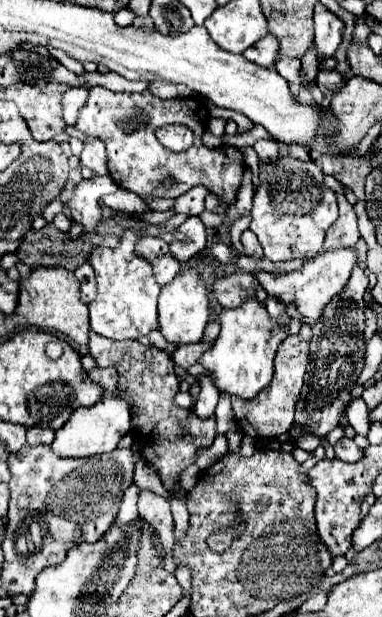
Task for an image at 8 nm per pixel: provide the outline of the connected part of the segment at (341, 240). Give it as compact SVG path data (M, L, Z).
M337 193L337 205L339 205L339 219L331 225L331 231L327 231L327 239L323 241L323 251L319 251L319 255L321 255L321 253L325 253L325 251L329 251L329 249L353 247L353 245L357 243L357 239L359 239L357 215L355 215L355 211L353 211L353 205L345 199L345 195L343 195L343 193Z

